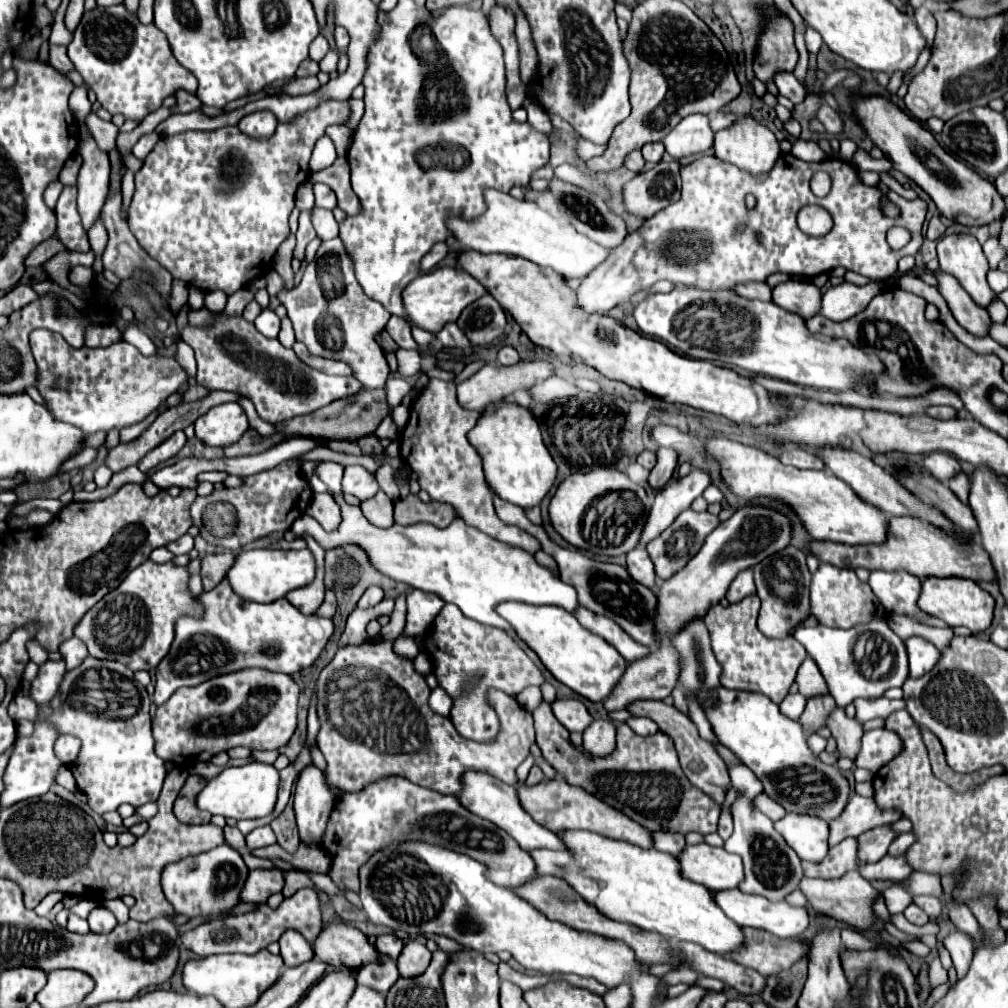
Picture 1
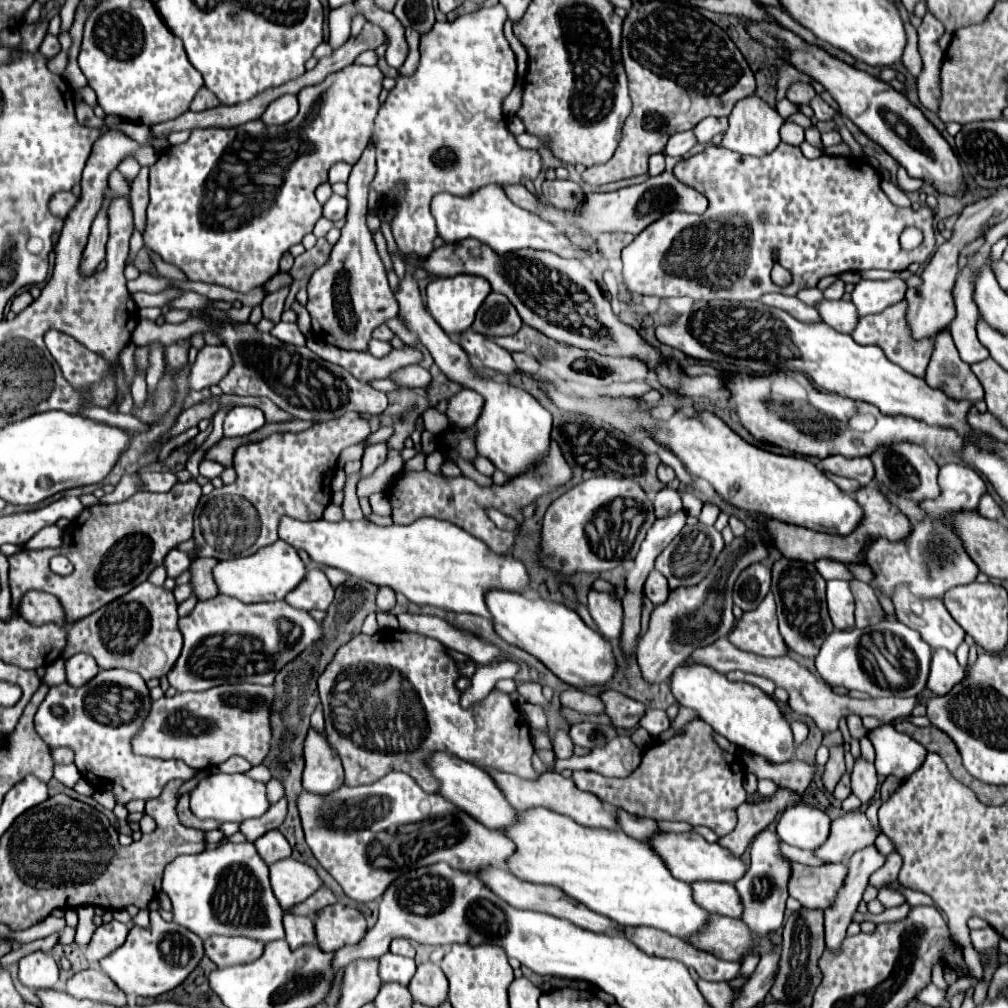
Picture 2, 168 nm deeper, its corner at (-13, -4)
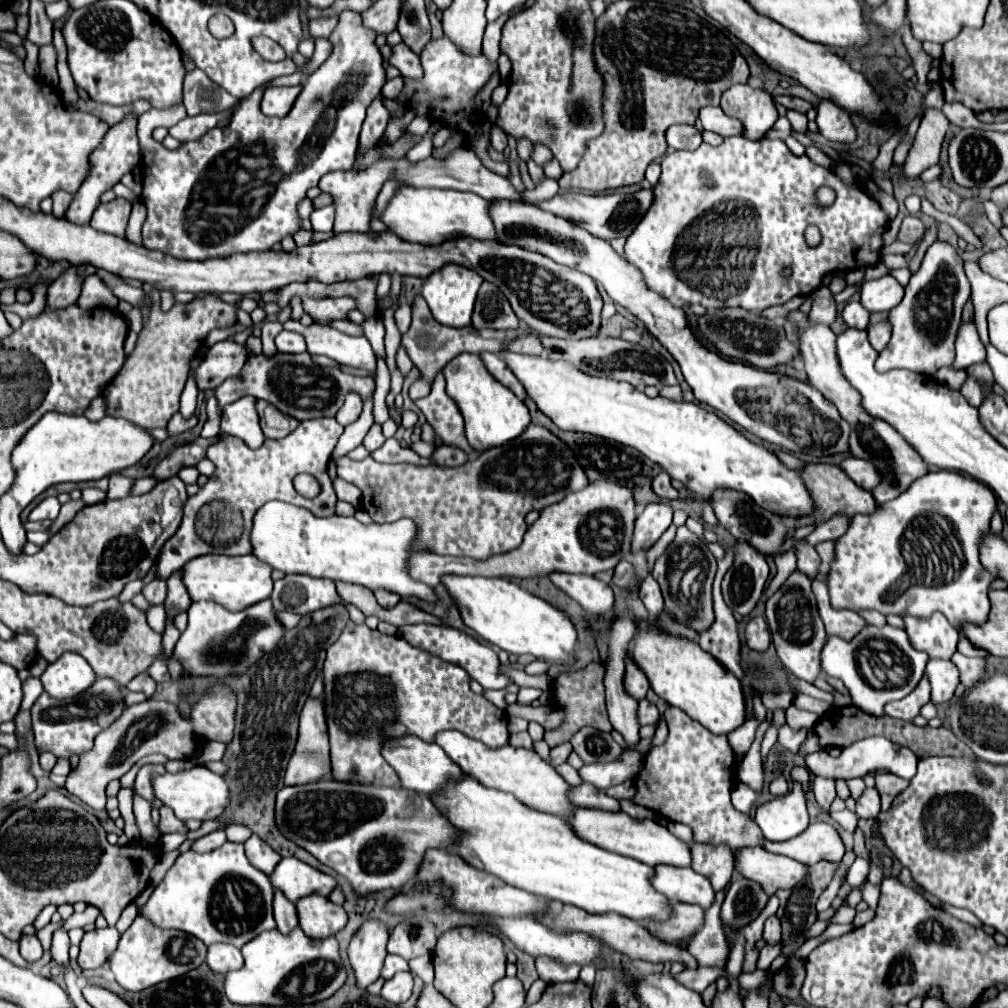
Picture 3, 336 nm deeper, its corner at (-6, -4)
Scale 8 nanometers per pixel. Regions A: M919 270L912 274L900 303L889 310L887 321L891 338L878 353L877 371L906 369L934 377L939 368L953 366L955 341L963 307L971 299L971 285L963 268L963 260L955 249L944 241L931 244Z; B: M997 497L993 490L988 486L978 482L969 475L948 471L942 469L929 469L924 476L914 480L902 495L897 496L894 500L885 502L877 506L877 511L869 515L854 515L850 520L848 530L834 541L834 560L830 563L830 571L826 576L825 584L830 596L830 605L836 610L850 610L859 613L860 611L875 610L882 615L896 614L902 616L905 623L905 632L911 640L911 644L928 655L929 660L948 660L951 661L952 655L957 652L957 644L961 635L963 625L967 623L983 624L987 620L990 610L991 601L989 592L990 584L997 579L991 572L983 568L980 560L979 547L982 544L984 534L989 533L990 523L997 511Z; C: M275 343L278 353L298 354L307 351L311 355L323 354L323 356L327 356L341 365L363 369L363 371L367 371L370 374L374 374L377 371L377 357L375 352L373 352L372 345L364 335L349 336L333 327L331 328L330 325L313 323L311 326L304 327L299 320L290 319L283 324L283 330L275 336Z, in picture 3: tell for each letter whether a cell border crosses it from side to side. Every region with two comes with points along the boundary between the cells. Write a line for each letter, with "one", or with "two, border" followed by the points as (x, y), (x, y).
A: one
B: two, border (902, 616), (907, 614), (926, 618), (934, 611), (939, 611), (960, 632)
C: two, border (283, 329), (298, 332), (304, 339), (307, 350)

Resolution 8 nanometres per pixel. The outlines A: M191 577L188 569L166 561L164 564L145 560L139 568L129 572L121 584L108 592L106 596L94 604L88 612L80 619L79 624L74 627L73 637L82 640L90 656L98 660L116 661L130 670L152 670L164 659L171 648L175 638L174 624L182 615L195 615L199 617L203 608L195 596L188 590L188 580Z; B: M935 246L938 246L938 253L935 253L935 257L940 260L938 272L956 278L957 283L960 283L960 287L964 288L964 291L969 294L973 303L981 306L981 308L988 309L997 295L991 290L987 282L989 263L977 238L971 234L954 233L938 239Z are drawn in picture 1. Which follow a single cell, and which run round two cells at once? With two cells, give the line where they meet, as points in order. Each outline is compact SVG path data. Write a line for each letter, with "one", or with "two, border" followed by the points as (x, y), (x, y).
A: one
B: one

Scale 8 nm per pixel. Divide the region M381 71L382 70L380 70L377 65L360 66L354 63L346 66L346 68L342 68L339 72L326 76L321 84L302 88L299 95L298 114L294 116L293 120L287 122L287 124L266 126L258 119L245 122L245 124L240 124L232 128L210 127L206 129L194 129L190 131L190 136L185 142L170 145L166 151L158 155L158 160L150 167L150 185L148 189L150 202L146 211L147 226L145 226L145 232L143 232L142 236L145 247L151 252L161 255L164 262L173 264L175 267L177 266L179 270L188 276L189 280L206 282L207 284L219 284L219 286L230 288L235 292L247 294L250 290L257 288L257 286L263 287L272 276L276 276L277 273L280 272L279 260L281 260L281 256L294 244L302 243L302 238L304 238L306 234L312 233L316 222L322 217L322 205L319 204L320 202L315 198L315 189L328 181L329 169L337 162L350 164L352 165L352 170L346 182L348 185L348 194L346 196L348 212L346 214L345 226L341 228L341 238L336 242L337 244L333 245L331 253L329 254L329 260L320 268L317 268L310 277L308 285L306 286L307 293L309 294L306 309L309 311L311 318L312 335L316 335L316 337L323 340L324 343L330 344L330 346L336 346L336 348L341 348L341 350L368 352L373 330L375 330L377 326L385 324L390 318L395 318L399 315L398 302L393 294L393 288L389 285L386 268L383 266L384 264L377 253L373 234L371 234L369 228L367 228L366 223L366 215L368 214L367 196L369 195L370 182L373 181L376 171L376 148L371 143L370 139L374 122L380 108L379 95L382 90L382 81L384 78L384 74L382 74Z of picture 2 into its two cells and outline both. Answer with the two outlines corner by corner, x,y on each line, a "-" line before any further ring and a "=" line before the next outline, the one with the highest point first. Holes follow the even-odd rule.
350,64
341,71
326,76
321,84
308,86
300,90
298,114
293,120
279,126
266,126
260,119
251,120
232,128
210,127
206,129
194,129
190,131
189,138
176,145
170,145
163,153
158,155
158,160
150,167
149,206
147,207
147,226
143,232
145,247
151,252
162,256
164,262
177,266
179,270
188,276
189,280
206,282
207,284
219,284
230,288
235,292
247,294
250,290
263,287
272,276
280,272
279,260
294,244
302,243
302,238
312,233
316,222
322,217
322,205
315,198
315,189
328,181
328,172
333,164
345,162
354,165
359,160
361,153
371,143
371,135
376,116
379,112
379,95
382,90
382,74
377,65
360,66
=
372,143
352,165
348,181
348,212
345,226
337,244
333,245
329,260
313,272
308,282
306,309
312,323
312,335
341,350
368,352
373,330
390,318
398,317
399,306
390,287
386,268
367,228
367,196
376,171
376,148

